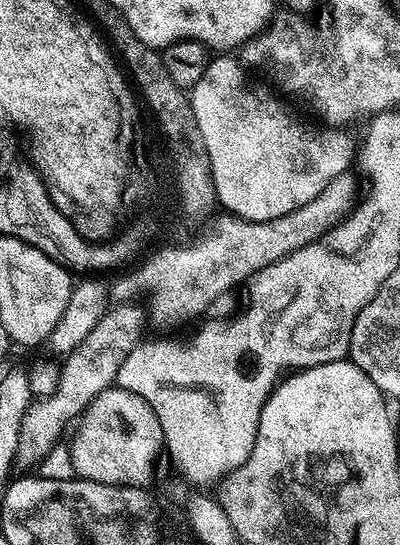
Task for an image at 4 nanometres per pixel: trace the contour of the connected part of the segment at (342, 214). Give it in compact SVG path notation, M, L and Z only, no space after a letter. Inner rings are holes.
M351 169L335 174L300 208L268 222L245 221L229 212L221 213L208 232L195 239L188 248L151 253L142 266L137 265L136 270L110 285L107 294L109 301L128 304L137 301L140 296L157 300L156 322L160 326L172 326L200 313L203 315L227 287L252 268L262 268L262 264L274 260L282 252L294 252L338 225L353 209L358 198L353 174Z

